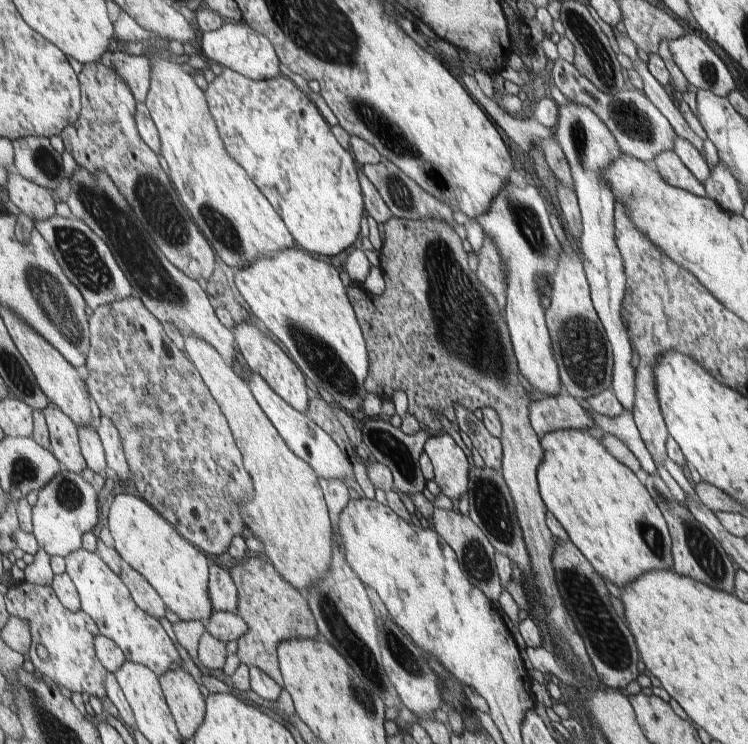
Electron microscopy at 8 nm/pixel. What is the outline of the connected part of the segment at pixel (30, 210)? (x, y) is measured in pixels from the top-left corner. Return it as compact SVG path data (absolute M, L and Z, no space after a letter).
M12 169L8 178L8 196L25 215L32 220L47 220L55 215L58 203L54 191Z

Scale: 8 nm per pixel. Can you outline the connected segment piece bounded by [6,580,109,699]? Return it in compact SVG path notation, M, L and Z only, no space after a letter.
M29 581L16 582L6 592L6 605L11 617L19 617L29 623L32 632L32 647L29 655L31 656L30 667L35 668L44 678L51 683L61 684L69 692L79 692L79 694L94 695L97 698L108 696L108 670L100 661L96 651L96 638L101 634L98 623L95 619L81 610L75 612L69 610L57 596L53 586L41 586L30 583Z

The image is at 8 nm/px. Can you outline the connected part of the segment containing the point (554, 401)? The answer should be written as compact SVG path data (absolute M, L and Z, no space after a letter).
M566 391L531 401L529 412L531 426L537 432L539 440L550 432L561 429L589 429L596 426L593 417L581 404L581 400Z

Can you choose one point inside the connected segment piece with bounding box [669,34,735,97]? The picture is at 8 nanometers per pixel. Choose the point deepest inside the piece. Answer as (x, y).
(697, 62)

